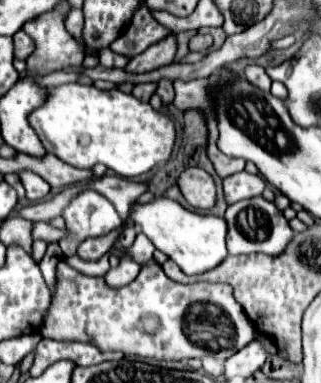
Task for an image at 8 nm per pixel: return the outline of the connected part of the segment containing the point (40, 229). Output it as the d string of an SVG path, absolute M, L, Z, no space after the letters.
M33 222L31 234L33 234L33 240L45 240L45 242L53 242L53 240L59 240L61 236L65 236L65 230L51 228L51 226L47 226L45 222Z

